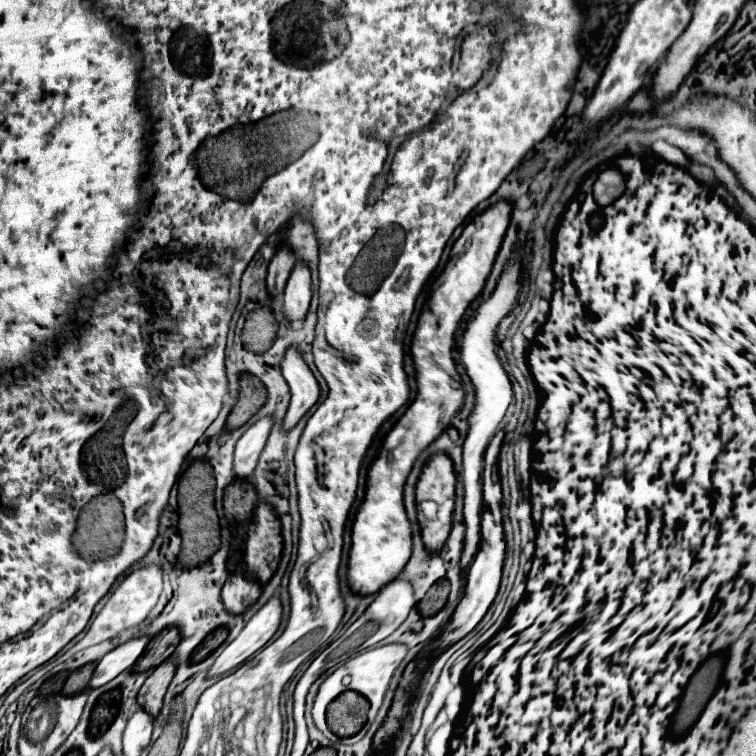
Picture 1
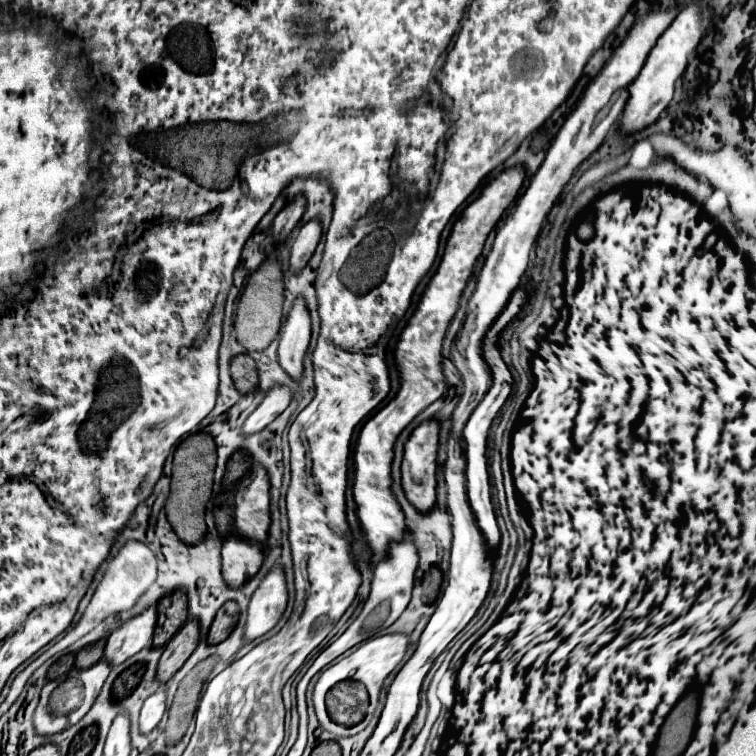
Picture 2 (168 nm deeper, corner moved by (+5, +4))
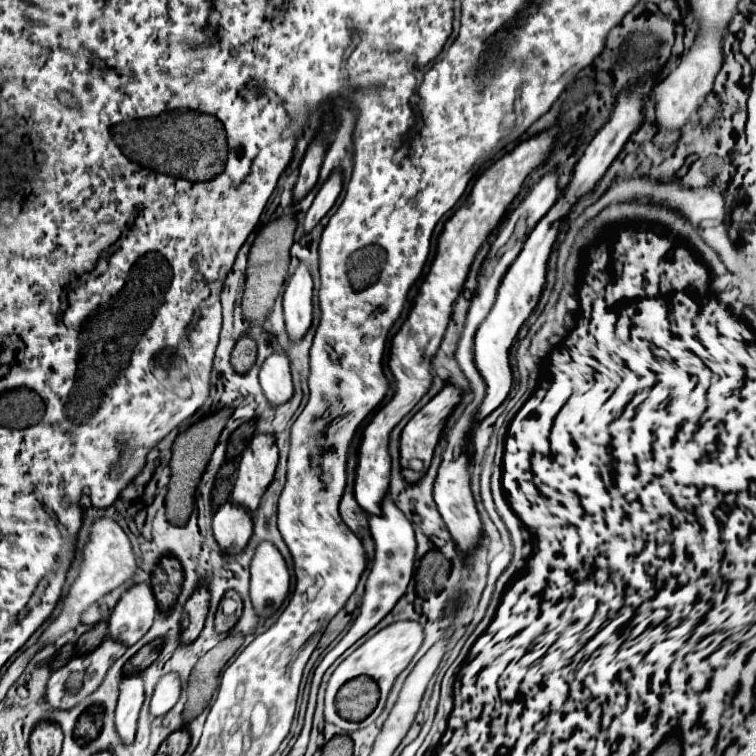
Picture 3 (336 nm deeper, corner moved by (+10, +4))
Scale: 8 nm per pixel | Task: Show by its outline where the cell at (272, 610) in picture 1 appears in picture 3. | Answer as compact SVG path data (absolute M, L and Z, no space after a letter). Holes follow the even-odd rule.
M264 542L256 548L250 574L250 600L260 622L264 622L278 612L290 586L286 562L274 544Z

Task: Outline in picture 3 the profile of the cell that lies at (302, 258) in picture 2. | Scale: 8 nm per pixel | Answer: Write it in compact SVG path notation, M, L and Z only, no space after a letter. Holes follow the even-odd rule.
M332 176L332 180L326 180L322 184L322 188L318 190L310 210L306 212L306 216L304 216L302 224L300 224L300 228L304 232L310 232L326 216L326 212L334 206L340 190L342 190L342 176Z

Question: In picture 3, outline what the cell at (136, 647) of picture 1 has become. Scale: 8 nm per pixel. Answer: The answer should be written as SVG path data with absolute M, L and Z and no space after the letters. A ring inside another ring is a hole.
M136 584L122 594L108 620L108 638L130 648L152 626L158 606L148 584Z

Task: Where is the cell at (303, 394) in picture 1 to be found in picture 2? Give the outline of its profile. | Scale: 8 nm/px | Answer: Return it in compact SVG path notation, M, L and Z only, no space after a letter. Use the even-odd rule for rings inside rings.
M297 298L287 314L279 342L279 364L291 378L299 380L303 372L303 358L311 340L311 316L305 300Z

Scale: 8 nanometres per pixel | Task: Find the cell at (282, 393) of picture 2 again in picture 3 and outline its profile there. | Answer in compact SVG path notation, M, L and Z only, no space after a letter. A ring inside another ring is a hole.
M276 352L266 358L260 368L260 386L270 406L284 404L292 398L292 378L288 356L284 352Z

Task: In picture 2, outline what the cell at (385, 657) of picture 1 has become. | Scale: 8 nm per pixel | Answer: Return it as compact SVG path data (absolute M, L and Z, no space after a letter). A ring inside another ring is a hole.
M395 632L395 634L381 634L381 636L373 636L373 638L365 640L365 642L363 642L355 652L351 652L349 656L341 658L341 660L339 660L339 662L335 662L335 664L331 664L329 668L325 668L325 670L321 672L321 678L319 678L319 680L317 680L317 684L315 684L315 692L313 692L313 704L315 704L315 712L317 712L317 718L319 718L321 726L323 726L325 730L333 732L335 736L353 736L353 734L361 732L361 730L365 728L365 724L367 724L367 722L345 728L345 726L341 726L341 724L335 724L335 722L329 718L327 708L325 708L325 694L327 694L327 692L329 692L329 688L333 688L339 680L353 678L353 680L363 682L363 684L367 686L367 690L369 690L369 696L371 696L371 708L369 708L369 714L367 714L367 718L365 718L365 720L369 720L369 716L373 716L373 710L375 710L375 706L377 706L379 692L381 692L381 686L383 686L385 678L387 678L387 676L395 670L395 666L403 660L403 656L405 656L405 652L407 652L407 646L409 646L409 636L399 634L399 632Z

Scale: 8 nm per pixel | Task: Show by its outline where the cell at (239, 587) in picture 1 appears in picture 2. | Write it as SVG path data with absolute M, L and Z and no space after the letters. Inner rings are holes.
M227 536L221 550L223 578L229 586L243 586L257 574L263 562L263 548L257 542L249 542L239 536Z

